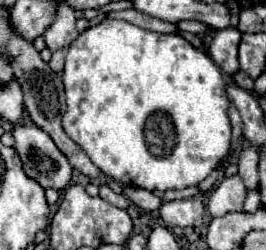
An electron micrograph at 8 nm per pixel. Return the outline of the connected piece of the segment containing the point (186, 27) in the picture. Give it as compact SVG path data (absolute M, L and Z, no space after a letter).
M195 20L180 22L178 23L178 25L181 31L189 31L189 33L197 33L197 35L201 35L201 33L207 33L207 31L209 31L209 27L205 27L205 25Z

